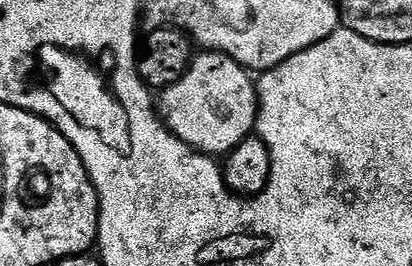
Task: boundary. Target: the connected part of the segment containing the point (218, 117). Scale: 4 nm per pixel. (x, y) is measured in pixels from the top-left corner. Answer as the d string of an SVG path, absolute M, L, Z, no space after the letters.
M211 52L199 54L176 84L161 91L160 117L171 134L197 151L205 155L225 156L255 133L258 87L251 71L229 56Z

